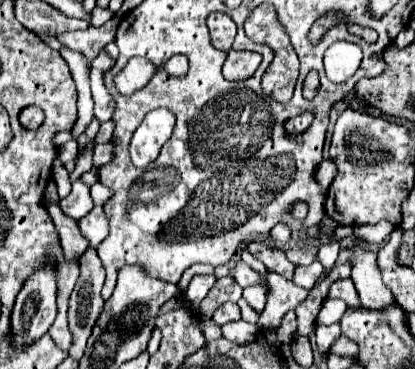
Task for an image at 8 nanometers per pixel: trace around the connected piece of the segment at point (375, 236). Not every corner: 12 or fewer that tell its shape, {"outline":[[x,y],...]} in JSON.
{"outline":[[354,226],[354,234],[370,244],[380,244],[396,226]]}

